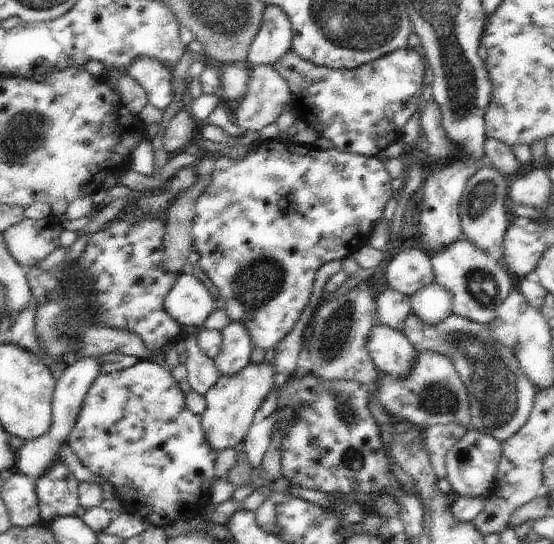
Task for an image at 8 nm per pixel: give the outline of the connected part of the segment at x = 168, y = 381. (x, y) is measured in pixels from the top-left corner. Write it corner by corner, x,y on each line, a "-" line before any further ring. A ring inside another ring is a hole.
139,360
121,372
101,374
87,390
77,422
67,438
67,444
79,458
81,466
111,482
117,488
117,498
125,498
125,508
139,504
141,510
133,512
133,516
141,516
147,526
157,528
173,526
181,514
187,514
191,508
201,508
203,502
209,500
209,490
213,486
213,462
217,458
205,442
201,416
193,414
185,406
185,394
177,384
179,382
171,378
171,370
149,360

